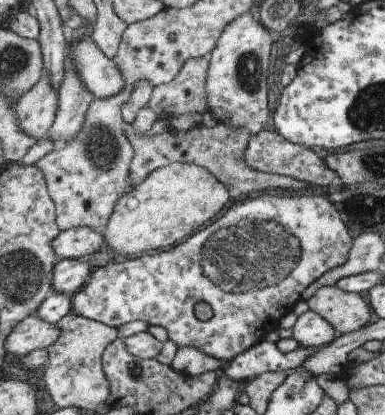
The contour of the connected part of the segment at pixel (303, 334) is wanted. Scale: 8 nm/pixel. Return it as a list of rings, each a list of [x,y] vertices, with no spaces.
[[[307,310],[290,327],[292,338],[303,347],[322,347],[334,338],[334,329],[317,312]]]

